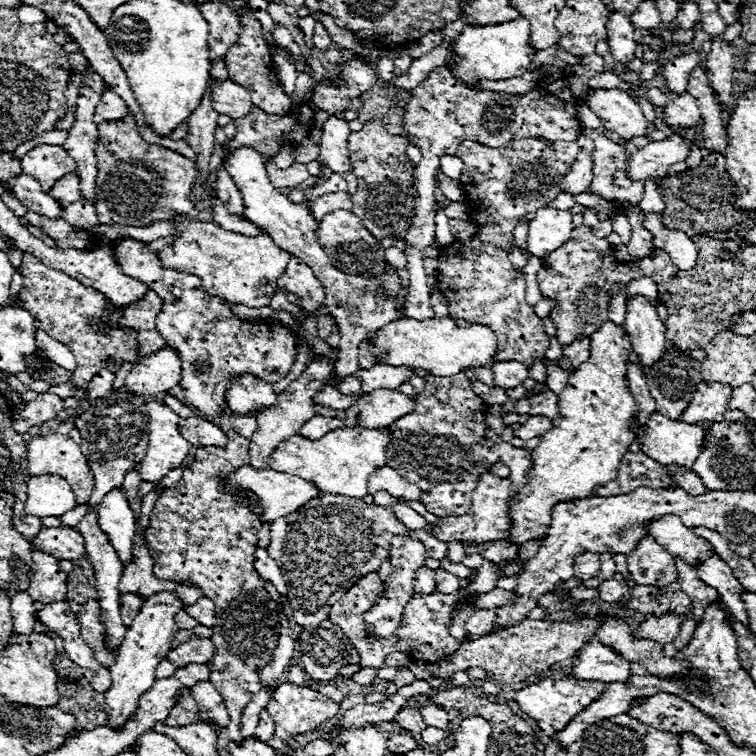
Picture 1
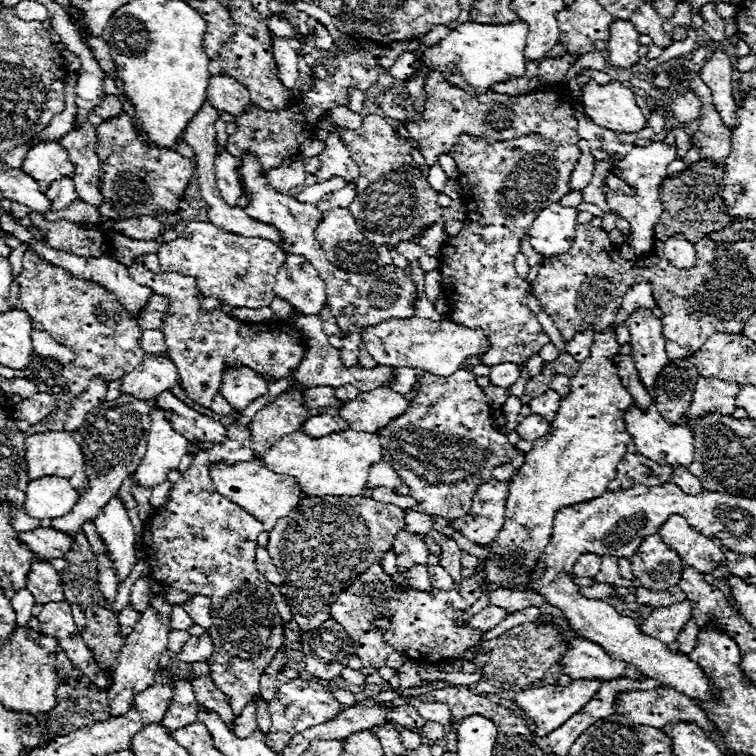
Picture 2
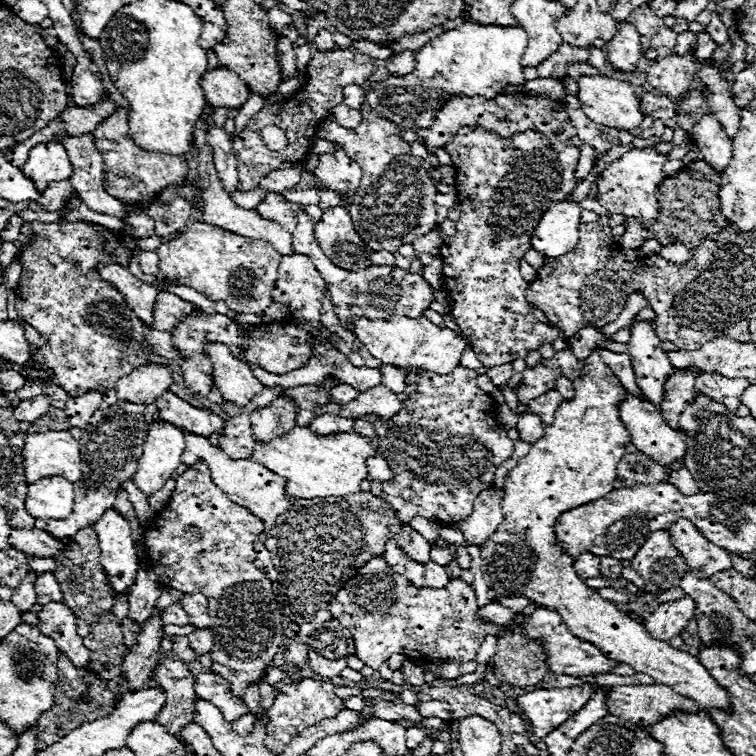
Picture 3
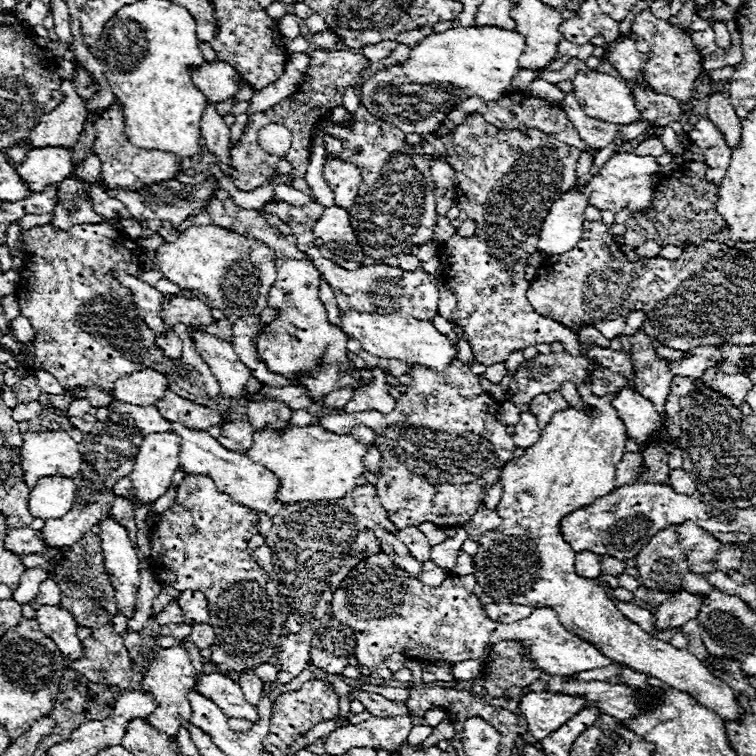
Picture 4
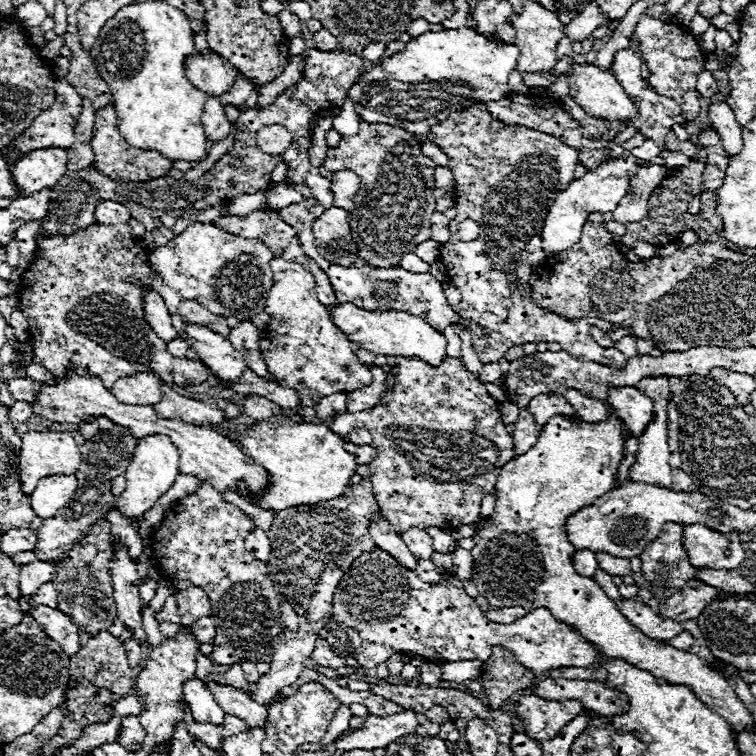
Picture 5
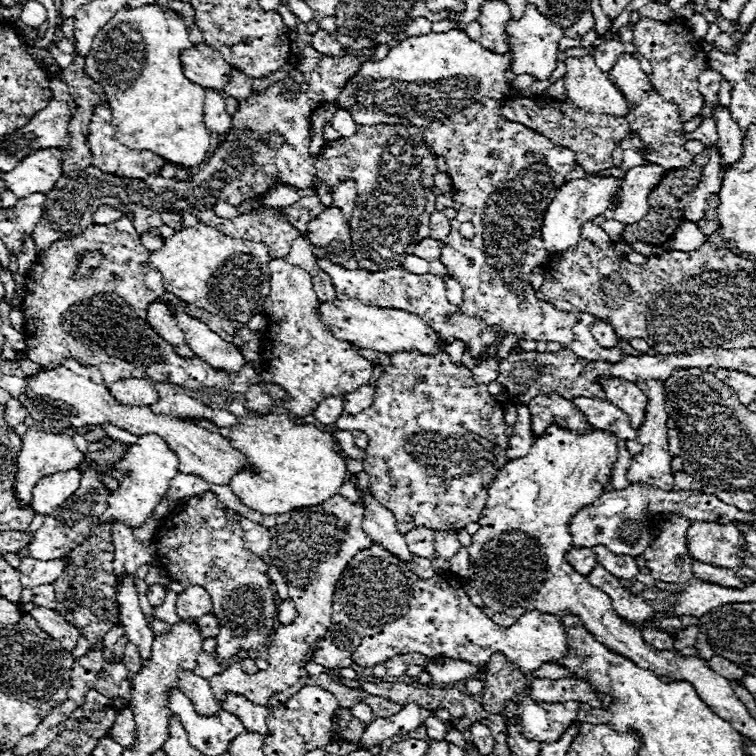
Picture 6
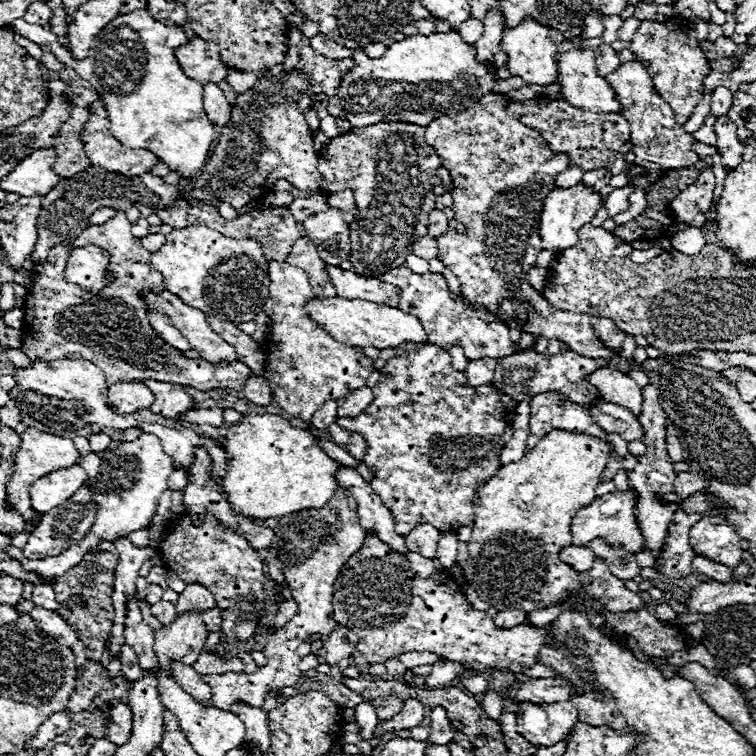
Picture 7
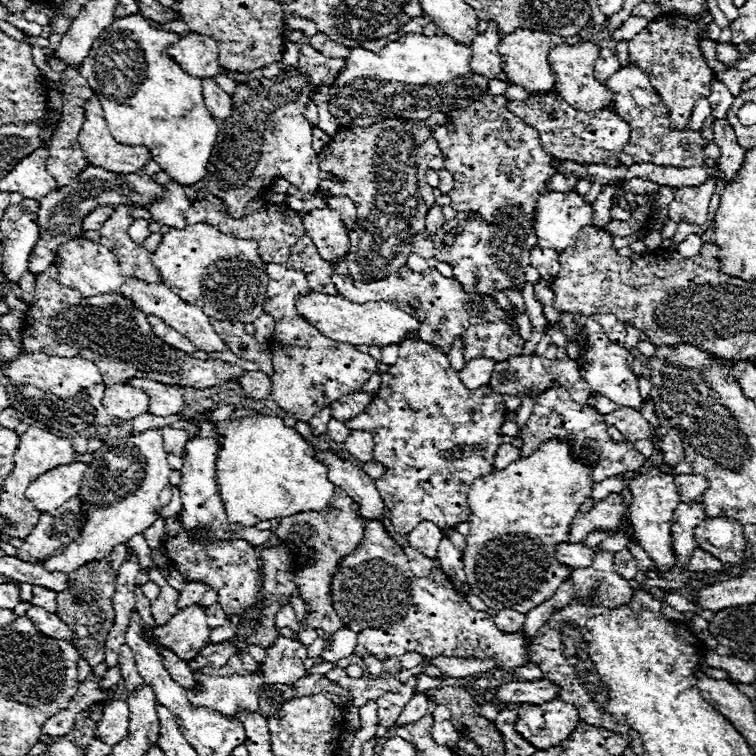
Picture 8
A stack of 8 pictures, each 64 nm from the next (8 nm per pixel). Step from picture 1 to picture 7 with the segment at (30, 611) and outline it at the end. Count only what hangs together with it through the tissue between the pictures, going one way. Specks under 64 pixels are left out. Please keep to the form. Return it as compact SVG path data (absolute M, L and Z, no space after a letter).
M142 432L138 440L134 442L116 442L114 448L106 450L102 456L102 474L98 478L90 478L90 484L96 492L96 502L100 506L96 522L88 536L80 542L68 548L64 554L48 558L48 560L30 560L22 556L22 550L12 546L6 552L16 558L26 572L36 572L40 574L46 582L62 576L68 572L68 568L76 566L84 552L92 546L98 544L98 540L116 540L120 534L130 534L134 530L148 528L158 504L160 494L168 488L168 478L174 472L174 460L162 450L160 438L154 434Z

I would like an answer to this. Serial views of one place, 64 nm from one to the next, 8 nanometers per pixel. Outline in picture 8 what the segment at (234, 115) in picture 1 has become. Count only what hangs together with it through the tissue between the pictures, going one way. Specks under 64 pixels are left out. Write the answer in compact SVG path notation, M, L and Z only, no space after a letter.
M186 34L168 48L168 54L184 68L184 72L196 78L214 78L224 72L218 64L218 44L212 38L200 34Z

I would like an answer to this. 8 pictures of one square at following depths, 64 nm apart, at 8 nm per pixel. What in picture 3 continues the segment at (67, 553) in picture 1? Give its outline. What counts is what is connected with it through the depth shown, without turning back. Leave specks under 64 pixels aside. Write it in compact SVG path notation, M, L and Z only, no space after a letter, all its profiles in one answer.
M38 528L12 530L12 536L8 542L12 546L20 548L22 552L28 552L28 556L38 556L38 558L52 558L60 550L64 550L62 540L54 538L46 530L38 530Z

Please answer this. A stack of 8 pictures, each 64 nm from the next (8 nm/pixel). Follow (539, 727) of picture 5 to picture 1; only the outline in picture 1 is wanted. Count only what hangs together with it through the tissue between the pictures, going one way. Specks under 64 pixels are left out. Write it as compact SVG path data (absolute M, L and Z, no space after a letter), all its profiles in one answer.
M546 676L544 680L530 684L516 692L516 702L522 712L526 712L530 718L538 722L542 732L546 736L552 736L556 732L562 732L570 720L580 714L584 708L588 708L594 700L598 700L604 692L604 682L590 682L590 680L578 680L574 676Z

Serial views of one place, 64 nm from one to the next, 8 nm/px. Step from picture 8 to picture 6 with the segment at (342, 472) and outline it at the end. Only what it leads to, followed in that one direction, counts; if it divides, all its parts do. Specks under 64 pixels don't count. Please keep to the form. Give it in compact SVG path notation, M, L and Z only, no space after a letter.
M366 496L366 516L364 516L364 532L368 532L368 536L382 544L388 552L392 552L394 556L398 556L400 560L404 560L406 564L412 562L412 552L406 546L404 536L396 530L394 524L394 516L392 512L388 512L384 506L378 504L378 500L374 496Z

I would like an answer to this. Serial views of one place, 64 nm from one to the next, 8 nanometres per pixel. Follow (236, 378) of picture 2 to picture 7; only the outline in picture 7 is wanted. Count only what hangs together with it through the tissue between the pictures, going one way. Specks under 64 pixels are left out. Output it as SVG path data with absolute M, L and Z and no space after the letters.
M164 290L160 296L146 294L146 300L148 310L160 308L160 312L164 312L172 320L172 324L176 324L176 328L180 328L180 332L188 338L190 346L198 350L200 356L204 356L204 360L212 360L212 364L234 364L240 360L234 346L224 342L216 332L212 332L202 310L184 304L168 290Z

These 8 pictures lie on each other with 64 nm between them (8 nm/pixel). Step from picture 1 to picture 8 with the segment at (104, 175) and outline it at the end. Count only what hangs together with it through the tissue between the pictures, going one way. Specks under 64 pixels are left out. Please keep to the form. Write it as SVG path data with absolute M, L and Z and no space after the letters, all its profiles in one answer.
M92 98L84 104L84 114L86 114L86 120L80 130L80 146L84 148L84 154L92 166L100 166L100 168L106 168L116 174L134 174L134 172L140 172L144 168L144 164L152 160L150 152L144 146L124 146L110 136L106 120L102 116L104 114L102 106L96 98Z

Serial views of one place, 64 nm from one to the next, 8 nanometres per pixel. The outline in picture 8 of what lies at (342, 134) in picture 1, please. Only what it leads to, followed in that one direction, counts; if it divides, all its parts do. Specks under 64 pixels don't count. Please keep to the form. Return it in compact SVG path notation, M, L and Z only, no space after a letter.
M330 196L330 198L326 198L326 202L328 202L330 208L336 208L340 212L346 228L354 226L354 222L356 222L356 206L348 196Z

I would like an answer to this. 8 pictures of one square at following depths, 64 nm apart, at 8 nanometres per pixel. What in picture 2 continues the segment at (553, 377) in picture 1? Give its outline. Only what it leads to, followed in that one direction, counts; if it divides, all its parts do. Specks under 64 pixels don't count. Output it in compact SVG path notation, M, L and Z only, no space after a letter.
M556 374L556 376L552 378L550 388L552 388L554 392L560 392L560 396L564 396L564 394L570 392L570 378L564 376L564 374Z

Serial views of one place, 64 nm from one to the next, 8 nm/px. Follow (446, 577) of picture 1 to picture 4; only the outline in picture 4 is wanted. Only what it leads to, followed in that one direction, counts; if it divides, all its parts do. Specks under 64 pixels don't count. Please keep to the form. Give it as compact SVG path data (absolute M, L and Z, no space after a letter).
M426 560L422 562L422 578L420 578L424 584L436 588L438 584L442 584L446 580L446 570L442 570L440 566L436 566L434 562Z

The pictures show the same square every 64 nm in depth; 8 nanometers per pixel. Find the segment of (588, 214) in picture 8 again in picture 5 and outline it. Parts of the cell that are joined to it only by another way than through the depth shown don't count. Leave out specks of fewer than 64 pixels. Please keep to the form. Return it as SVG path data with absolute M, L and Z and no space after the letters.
M634 156L610 158L598 170L592 170L584 178L574 180L564 192L560 192L560 196L552 202L552 208L548 210L548 216L544 220L544 228L540 234L544 252L558 254L562 250L572 248L578 242L578 238L582 236L582 226L588 220L588 214L590 212L612 212L620 204L620 200L628 194L630 178L642 166L648 166L648 164L644 160L634 158Z

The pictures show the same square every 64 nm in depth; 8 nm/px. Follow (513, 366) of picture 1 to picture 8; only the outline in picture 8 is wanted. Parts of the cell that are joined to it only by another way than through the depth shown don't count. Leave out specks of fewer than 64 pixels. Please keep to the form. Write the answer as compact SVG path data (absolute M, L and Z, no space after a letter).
M476 358L466 362L466 366L460 370L460 378L464 380L466 388L480 388L490 382L492 370L494 370L494 360L488 358Z

